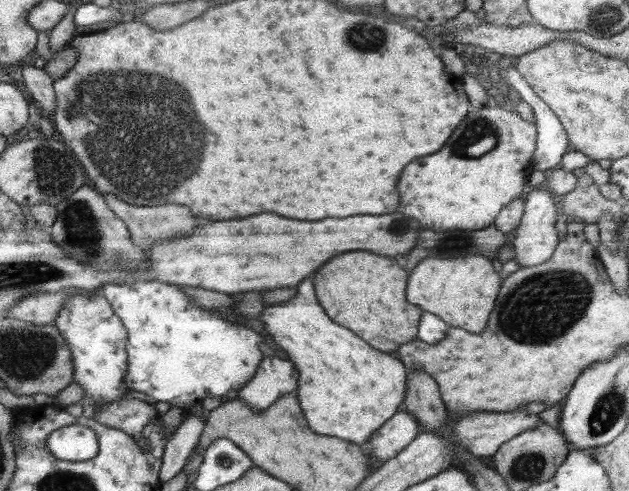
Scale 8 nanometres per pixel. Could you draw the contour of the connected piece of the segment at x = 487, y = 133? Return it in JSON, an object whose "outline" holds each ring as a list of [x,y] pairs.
{"outline":[[[506,103],[470,111],[438,153],[420,157],[402,171],[400,211],[432,231],[474,231],[492,225],[505,205],[527,192],[536,137],[534,121],[524,121]]]}

